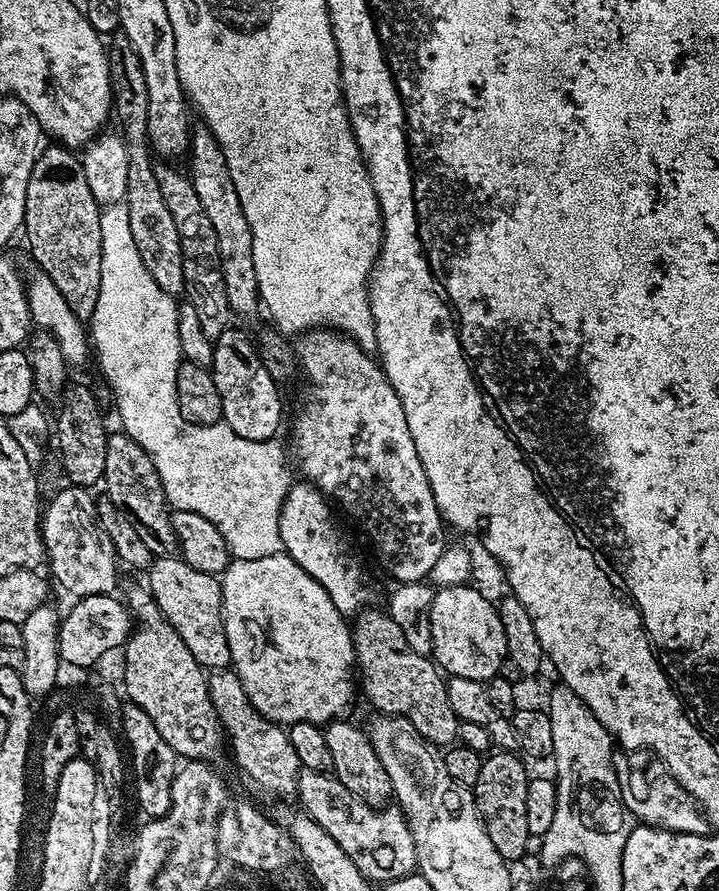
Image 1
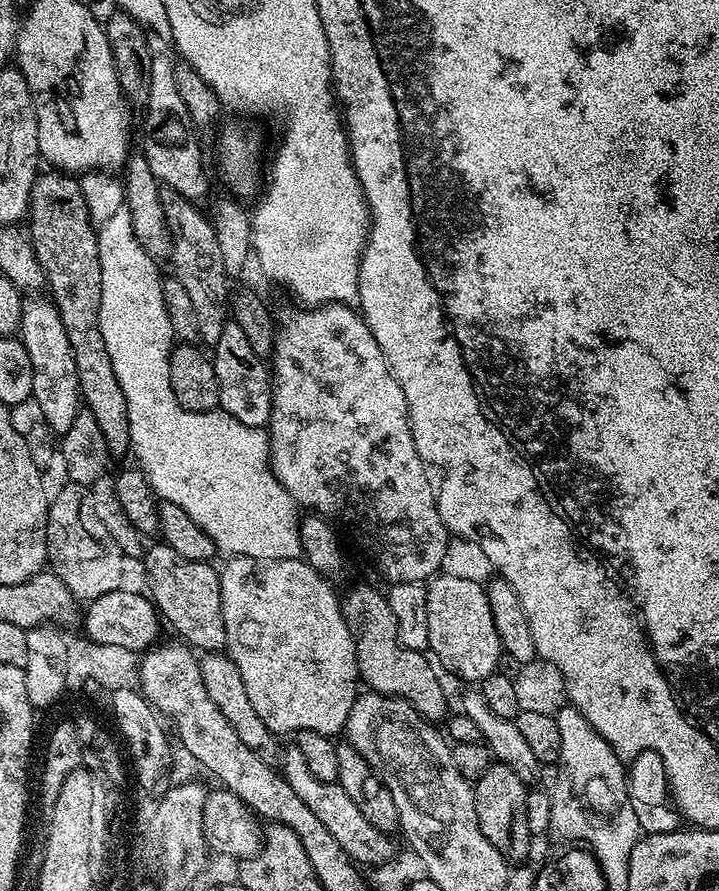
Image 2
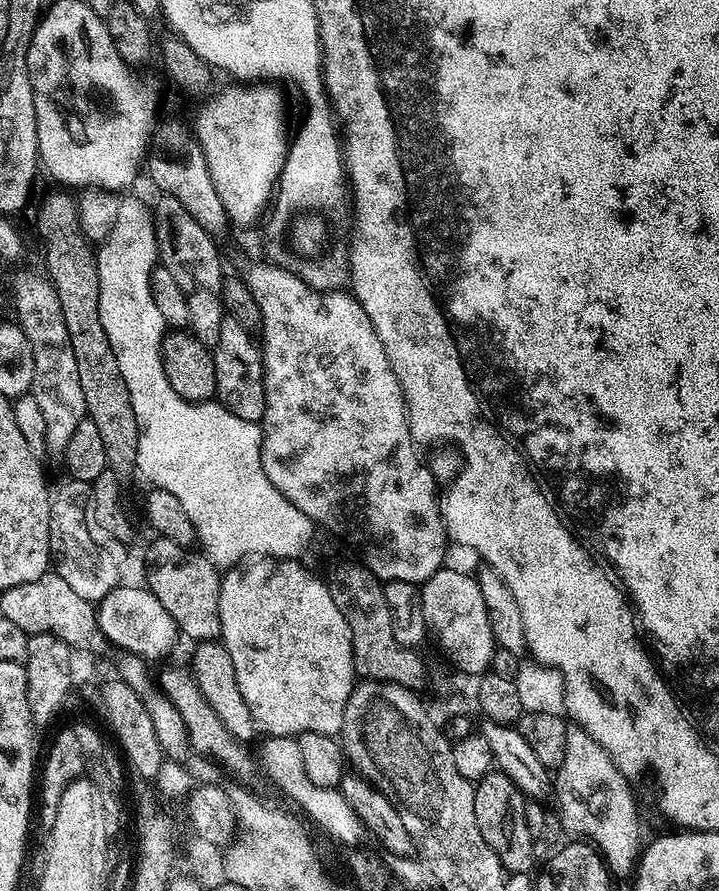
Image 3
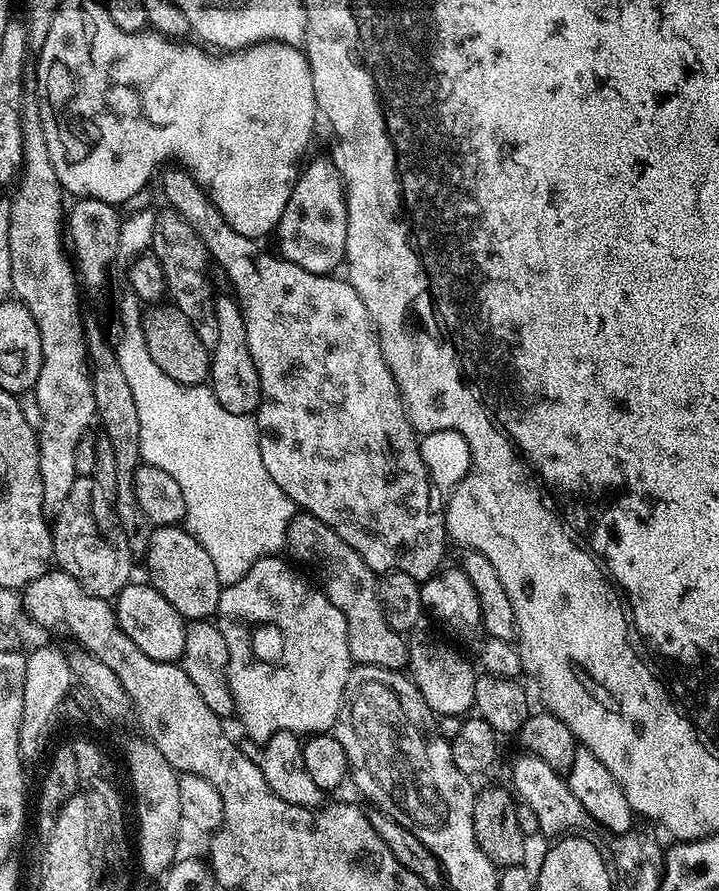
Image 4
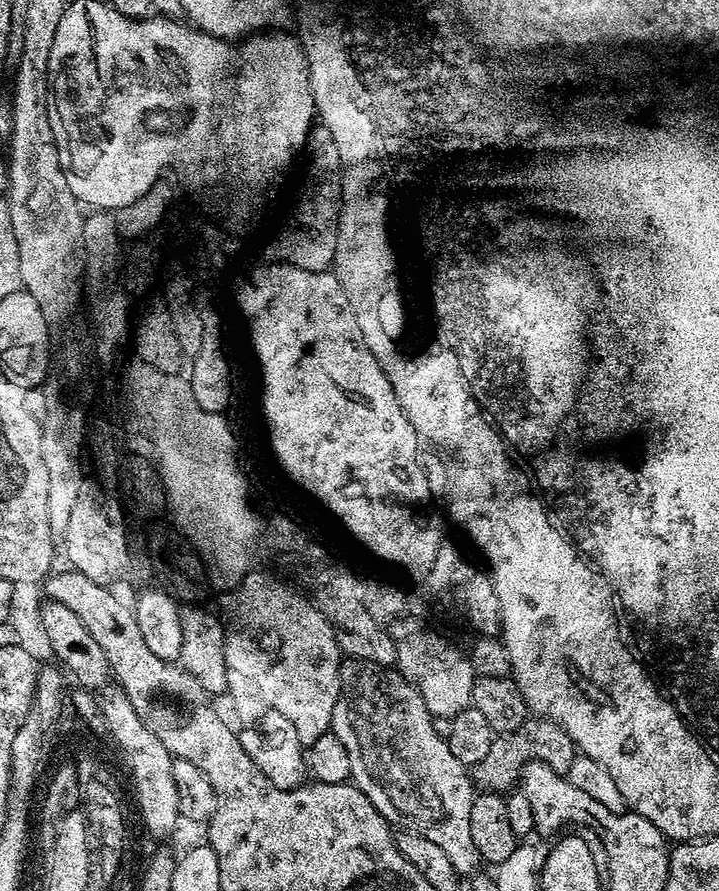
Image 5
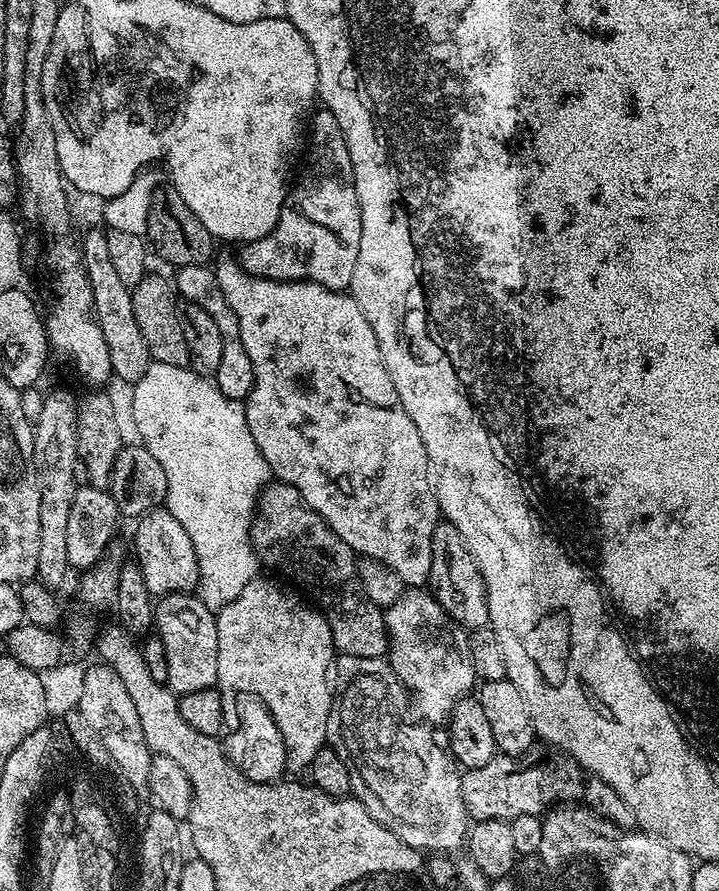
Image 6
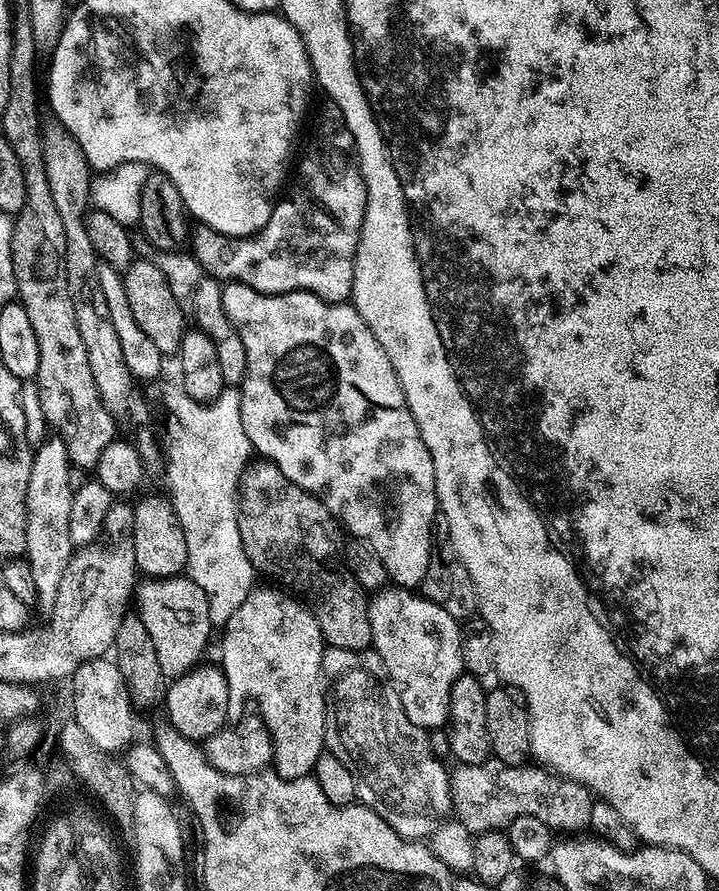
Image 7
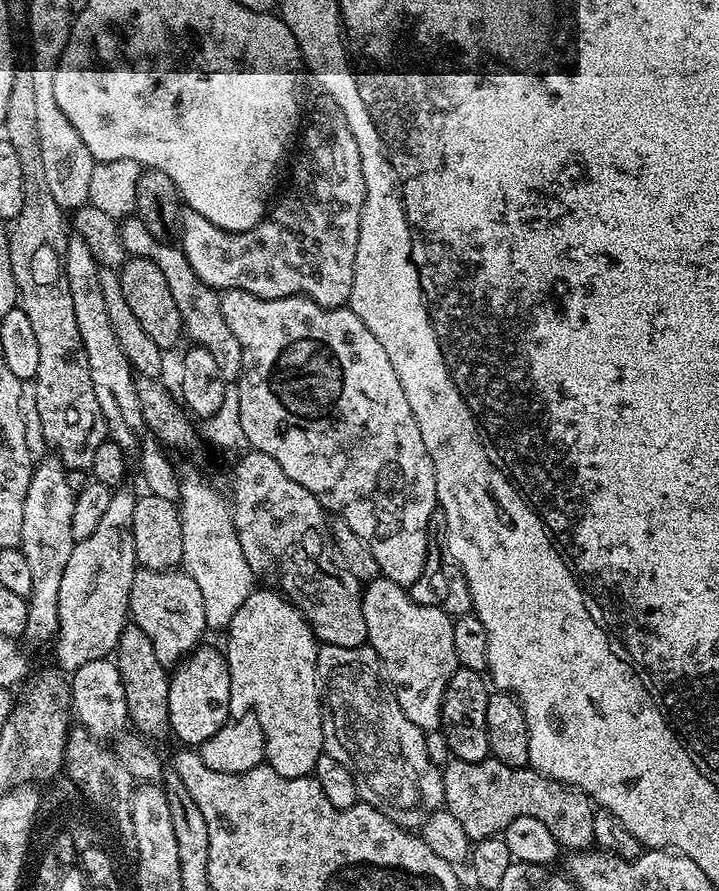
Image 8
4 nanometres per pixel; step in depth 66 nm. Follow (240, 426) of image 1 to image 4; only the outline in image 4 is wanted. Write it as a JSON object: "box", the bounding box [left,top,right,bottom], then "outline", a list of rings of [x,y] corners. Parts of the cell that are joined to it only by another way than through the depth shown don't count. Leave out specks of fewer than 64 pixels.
{"box":[210,295,260,416],"outline":[[[221,295],[216,302],[220,337],[210,352],[210,387],[222,410],[230,410],[230,414],[239,416],[252,416],[260,409],[260,375],[250,354],[250,342],[246,342],[244,315],[240,313],[239,303],[228,296]]]}

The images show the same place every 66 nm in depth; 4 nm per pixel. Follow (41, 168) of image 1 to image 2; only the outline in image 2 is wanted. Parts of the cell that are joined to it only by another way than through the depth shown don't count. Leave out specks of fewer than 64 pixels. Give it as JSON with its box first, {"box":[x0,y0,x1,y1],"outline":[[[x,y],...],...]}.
{"box":[28,170,132,457],"outline":[[[56,170],[48,172],[37,175],[32,187],[28,234],[35,256],[44,271],[47,287],[52,287],[50,299],[60,312],[62,326],[66,326],[66,338],[70,338],[83,407],[94,414],[98,427],[102,429],[109,457],[127,457],[132,438],[126,414],[126,394],[122,394],[122,386],[118,386],[118,374],[114,374],[110,354],[106,354],[106,342],[102,342],[104,328],[98,326],[98,310],[102,306],[98,234],[86,210],[79,181],[67,173]]]}

